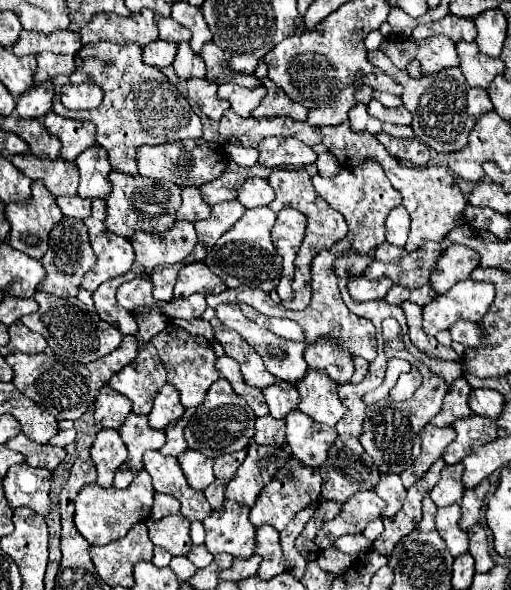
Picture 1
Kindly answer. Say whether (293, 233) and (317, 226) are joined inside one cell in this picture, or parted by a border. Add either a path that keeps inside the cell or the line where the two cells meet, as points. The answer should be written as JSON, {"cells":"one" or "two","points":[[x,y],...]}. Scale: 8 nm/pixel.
{"cells":"two","points":[[277,212],[280,212],[282,209],[292,208],[301,211],[304,213],[305,218],[307,218],[305,237],[295,260],[295,275],[292,288]]}

